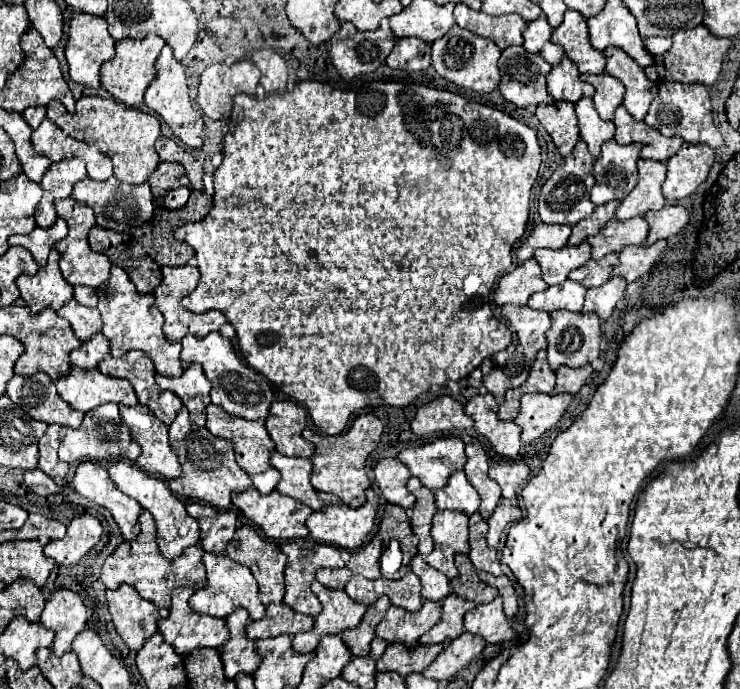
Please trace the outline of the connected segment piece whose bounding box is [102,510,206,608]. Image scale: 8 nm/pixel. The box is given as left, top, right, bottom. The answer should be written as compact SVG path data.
M148 510L140 512L138 524L140 524L140 534L132 542L124 540L122 544L118 544L118 548L106 558L106 562L102 566L102 582L106 588L116 590L120 584L130 584L146 600L154 602L158 608L168 608L174 588L188 586L188 588L198 590L198 588L206 586L206 570L202 564L200 546L186 548L176 560L166 560L156 546L156 526L154 526L152 514Z

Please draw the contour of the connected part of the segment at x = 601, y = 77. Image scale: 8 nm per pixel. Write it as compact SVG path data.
M606 72L604 74L580 74L580 80L592 84L596 88L596 94L592 98L594 98L594 104L596 104L600 118L612 120L614 110L622 104L624 86Z

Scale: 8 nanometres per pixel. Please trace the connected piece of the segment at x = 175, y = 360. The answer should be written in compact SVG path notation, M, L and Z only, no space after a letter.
M112 266L108 282L100 286L98 290L98 310L102 314L102 334L110 340L110 352L112 356L122 356L128 350L142 350L152 362L158 374L164 376L180 376L184 372L180 350L182 346L178 342L168 342L162 324L164 316L160 310L152 310L154 306L154 294L140 294L136 286L130 282L128 274L120 270L118 266Z

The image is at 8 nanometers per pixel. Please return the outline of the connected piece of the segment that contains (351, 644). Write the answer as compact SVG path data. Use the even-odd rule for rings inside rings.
M386 596L378 598L374 602L374 614L372 614L372 610L368 610L364 614L360 626L356 626L354 630L344 630L342 640L346 642L346 646L350 648L350 652L354 656L366 656L370 652L370 642L374 638L374 628L382 620L382 616L388 610L388 606L390 606L390 600Z

